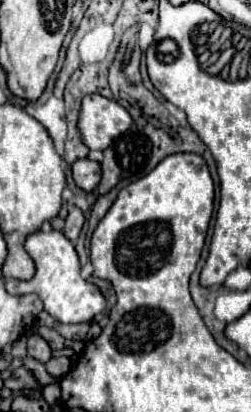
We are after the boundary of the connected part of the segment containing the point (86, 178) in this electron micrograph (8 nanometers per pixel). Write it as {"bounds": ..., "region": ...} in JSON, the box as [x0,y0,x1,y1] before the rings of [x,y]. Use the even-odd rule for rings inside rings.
{"bounds":[73,159,101,193],"region":[[[79,159],[73,163],[73,179],[75,185],[87,193],[91,193],[101,179],[101,165],[91,159]]]}

